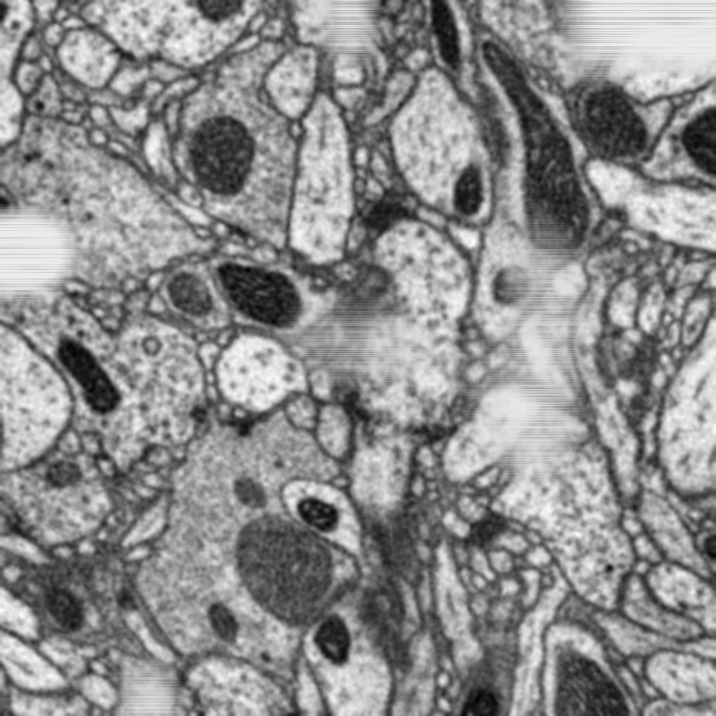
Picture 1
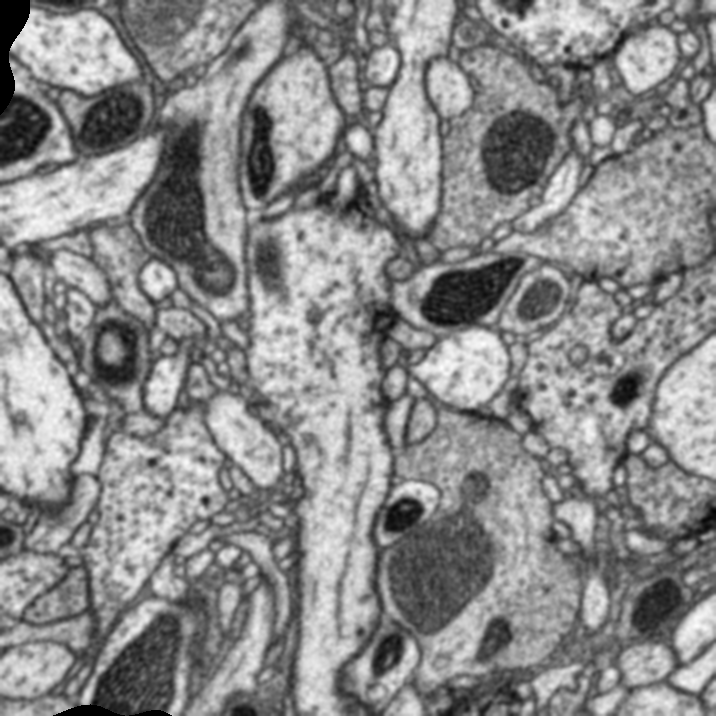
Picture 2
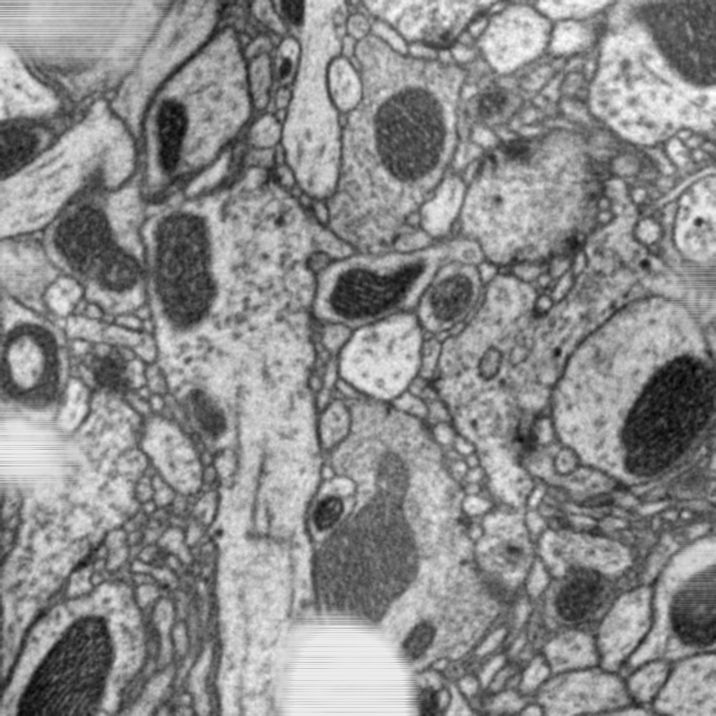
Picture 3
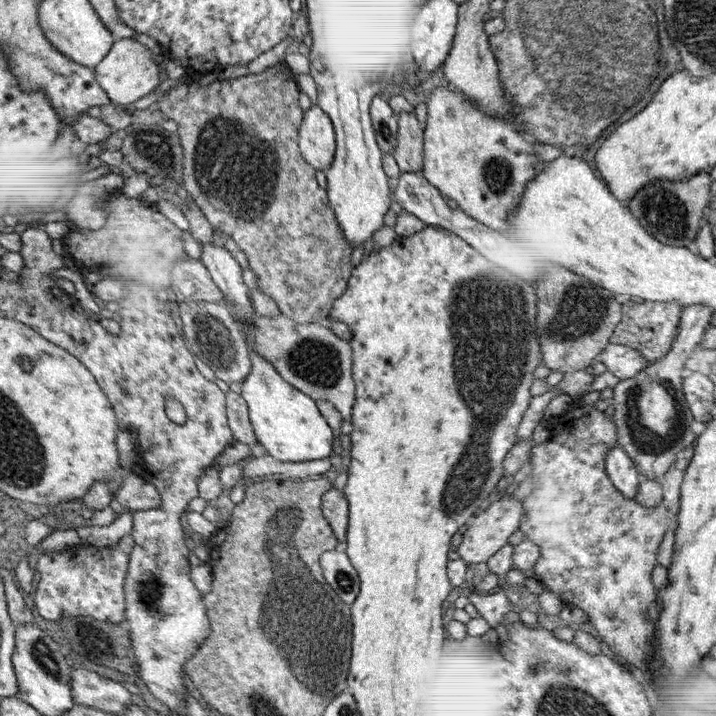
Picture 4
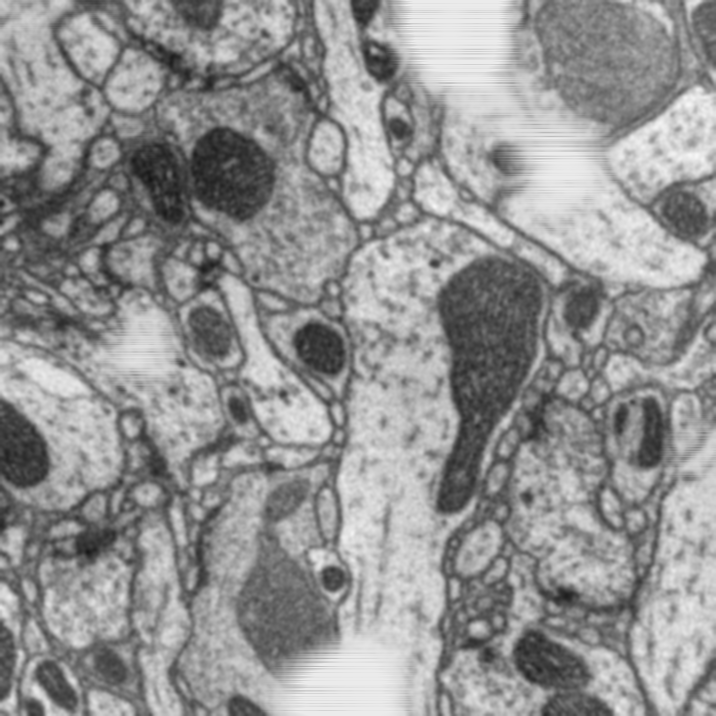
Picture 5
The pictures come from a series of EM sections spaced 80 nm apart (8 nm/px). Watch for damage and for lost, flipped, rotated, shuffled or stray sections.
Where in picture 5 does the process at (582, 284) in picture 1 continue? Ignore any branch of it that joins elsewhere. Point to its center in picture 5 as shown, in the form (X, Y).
(701, 359)

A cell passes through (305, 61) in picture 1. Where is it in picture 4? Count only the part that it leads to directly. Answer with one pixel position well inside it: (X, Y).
(317, 139)

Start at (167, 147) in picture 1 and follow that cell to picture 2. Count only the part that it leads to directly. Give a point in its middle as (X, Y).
(563, 186)

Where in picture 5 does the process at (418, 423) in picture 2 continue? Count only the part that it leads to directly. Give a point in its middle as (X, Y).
(327, 508)

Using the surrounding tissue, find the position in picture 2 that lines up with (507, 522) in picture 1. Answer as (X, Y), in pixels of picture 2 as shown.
(218, 514)

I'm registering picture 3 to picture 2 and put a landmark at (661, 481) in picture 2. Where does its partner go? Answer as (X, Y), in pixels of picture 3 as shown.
(574, 475)

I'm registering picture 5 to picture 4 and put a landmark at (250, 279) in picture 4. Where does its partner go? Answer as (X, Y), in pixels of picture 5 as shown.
(247, 270)

